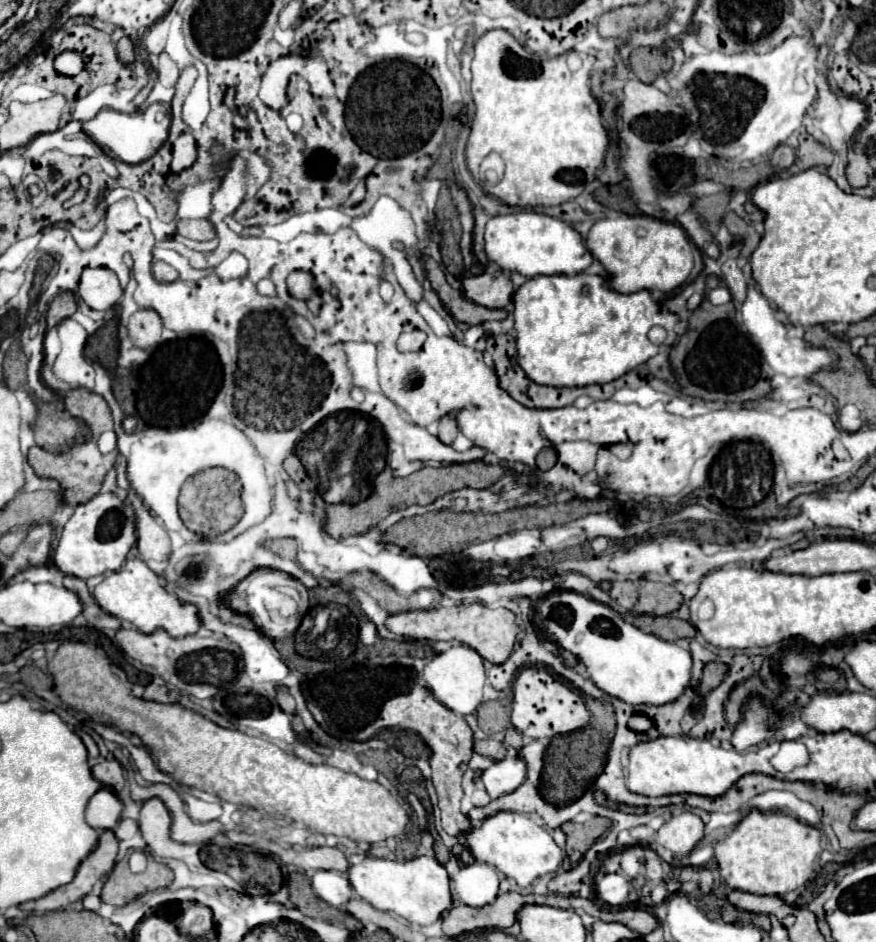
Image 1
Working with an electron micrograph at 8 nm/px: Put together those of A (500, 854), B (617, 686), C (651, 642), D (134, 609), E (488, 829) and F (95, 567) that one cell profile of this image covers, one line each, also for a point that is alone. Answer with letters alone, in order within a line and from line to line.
A E
B C
D
F

